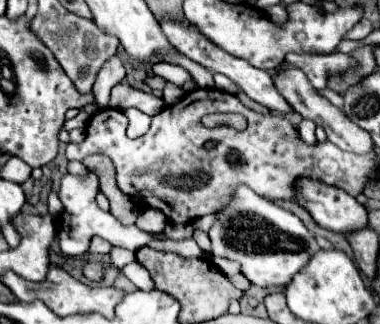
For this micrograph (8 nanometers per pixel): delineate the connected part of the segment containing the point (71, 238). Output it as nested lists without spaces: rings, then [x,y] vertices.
[[[93,172],[87,178],[65,174],[63,180],[61,180],[59,198],[61,198],[65,208],[63,208],[63,214],[57,216],[55,226],[57,226],[57,232],[59,232],[59,246],[61,246],[63,254],[67,254],[67,256],[81,256],[81,254],[85,254],[87,248],[89,248],[89,240],[93,236],[101,236],[101,238],[109,240],[113,246],[125,246],[125,248],[141,248],[147,242],[153,242],[155,236],[163,236],[167,240],[179,240],[179,242],[193,236],[193,226],[191,224],[179,224],[179,226],[167,224],[163,234],[151,234],[151,232],[139,230],[137,226],[123,226],[111,214],[103,212],[97,206],[97,202],[95,202],[97,190],[99,190],[99,184],[97,184],[97,176]]]

